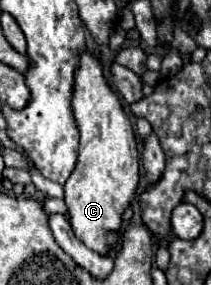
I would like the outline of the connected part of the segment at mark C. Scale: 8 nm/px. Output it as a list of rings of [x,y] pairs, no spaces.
[[[87,49],[81,51],[79,67],[75,71],[73,115],[75,115],[79,133],[81,133],[81,145],[79,145],[77,169],[71,173],[71,177],[63,185],[65,187],[65,203],[69,207],[69,221],[71,221],[73,233],[89,249],[105,255],[117,243],[117,237],[121,231],[121,213],[125,211],[125,207],[129,207],[129,203],[135,195],[135,189],[139,183],[139,153],[137,153],[137,143],[135,143],[131,121],[127,119],[119,97],[111,91],[105,75],[103,75],[101,61],[93,53],[89,53]]]

